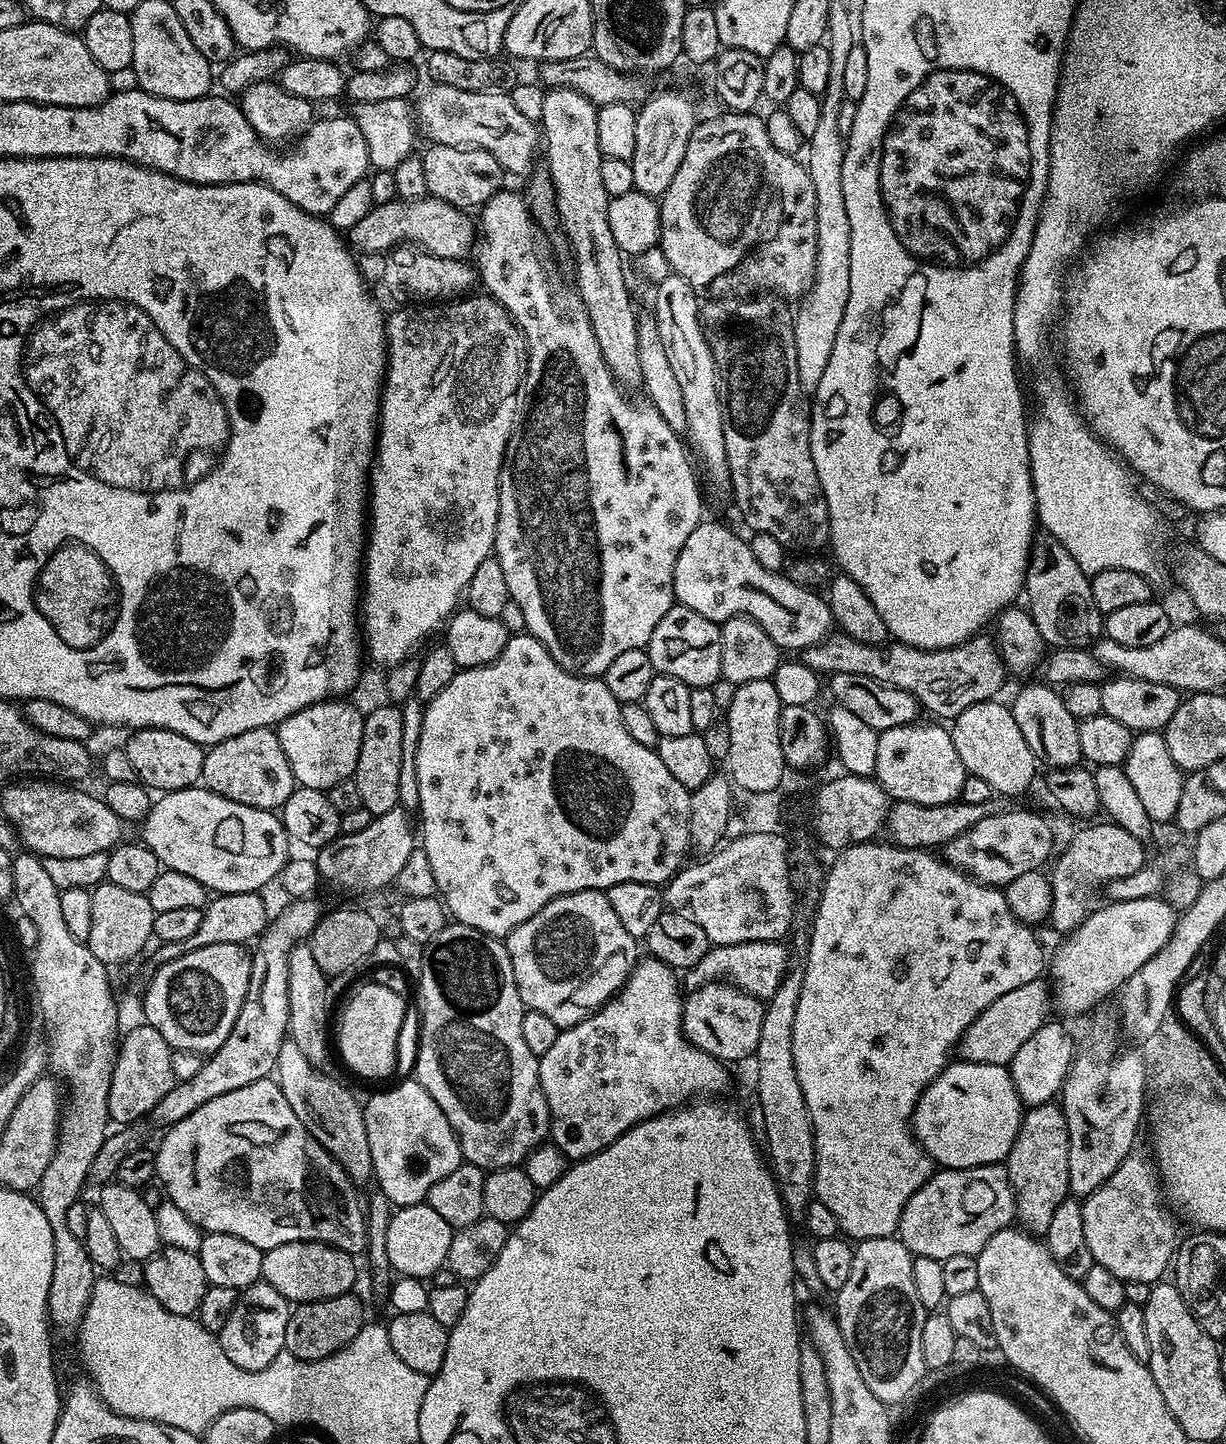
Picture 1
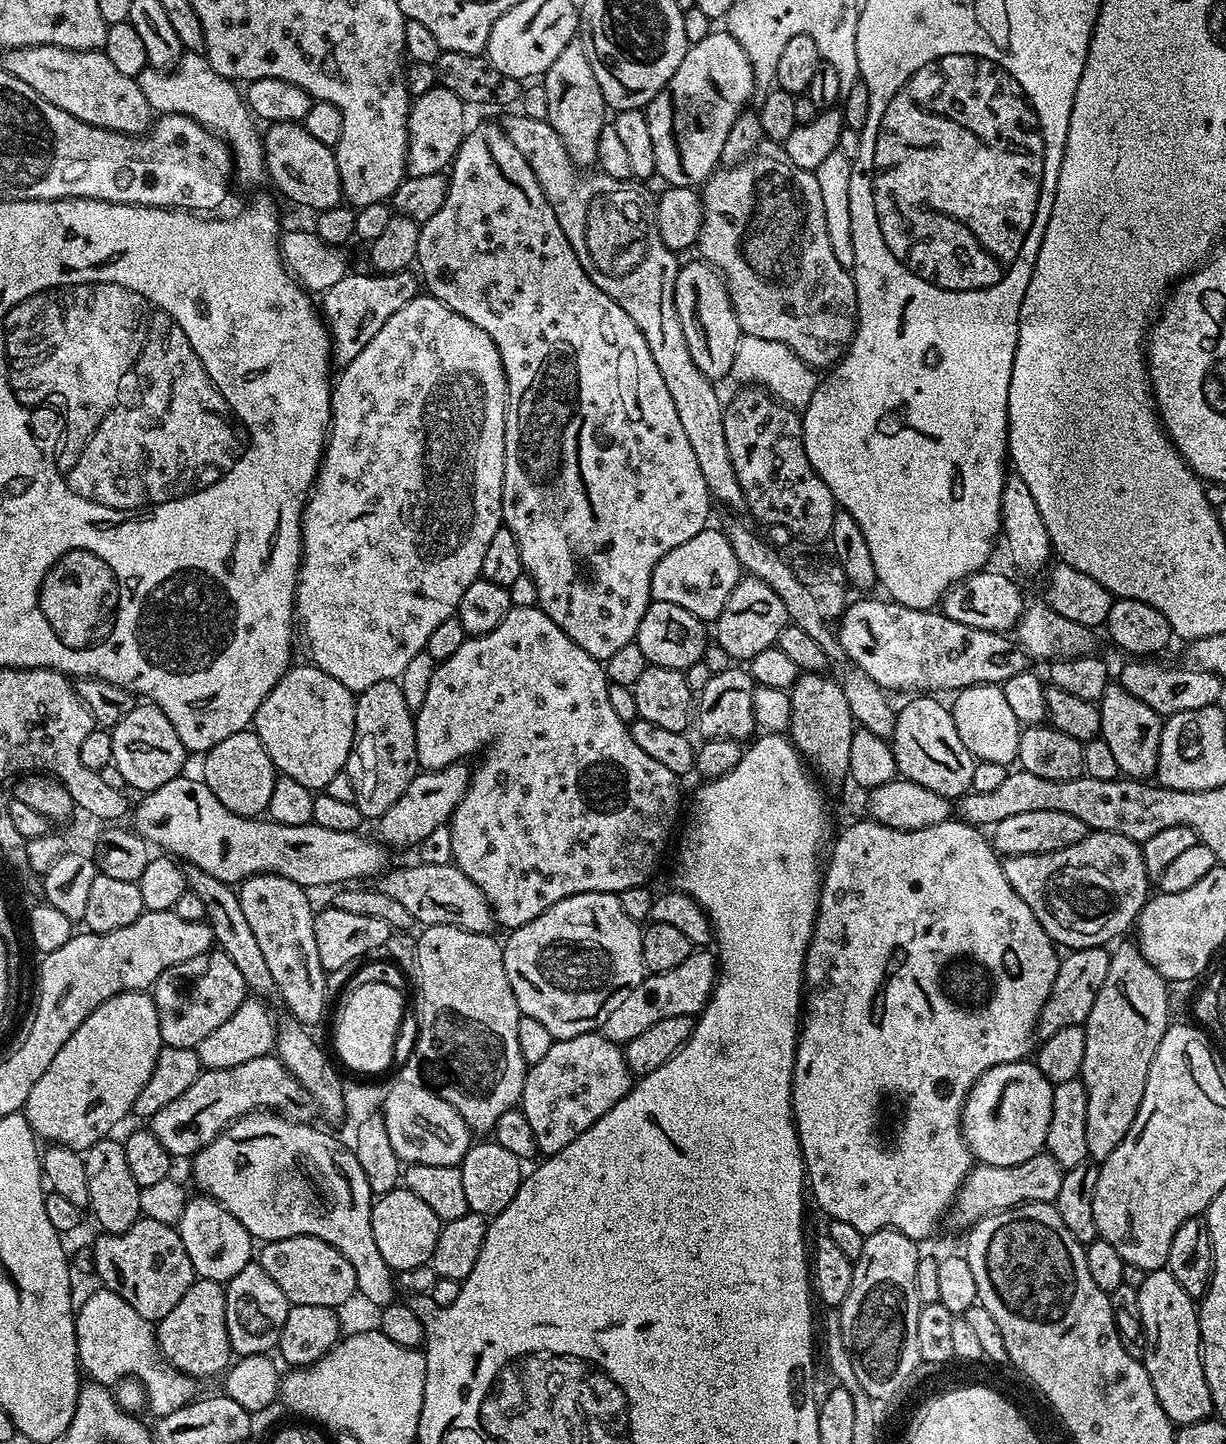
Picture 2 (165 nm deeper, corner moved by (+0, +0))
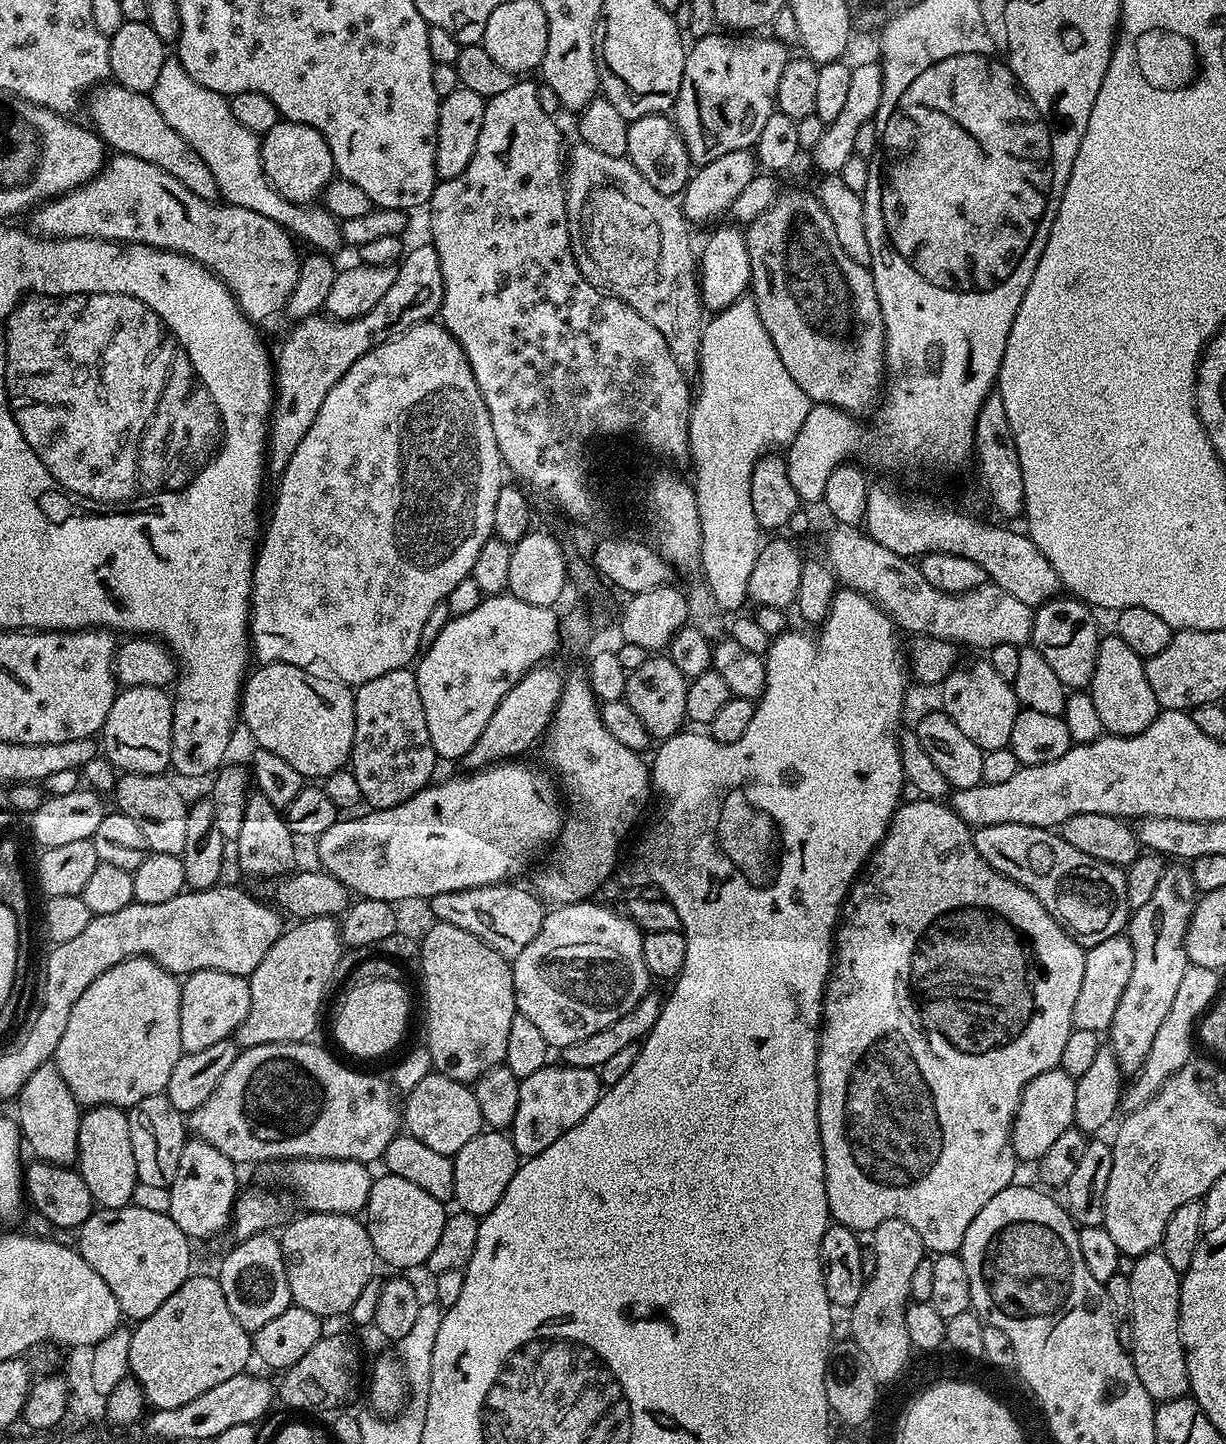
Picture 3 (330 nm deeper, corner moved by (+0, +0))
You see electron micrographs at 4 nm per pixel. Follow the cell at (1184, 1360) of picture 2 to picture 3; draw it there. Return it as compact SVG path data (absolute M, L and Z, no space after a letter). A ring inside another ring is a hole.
M1153 1250L1136 1257L1134 1272L1127 1277L1132 1303L1130 1355L1138 1382L1146 1386L1146 1394L1150 1394L1153 1402L1177 1400L1189 1395L1186 1354L1180 1337L1181 1273L1166 1262L1163 1252Z

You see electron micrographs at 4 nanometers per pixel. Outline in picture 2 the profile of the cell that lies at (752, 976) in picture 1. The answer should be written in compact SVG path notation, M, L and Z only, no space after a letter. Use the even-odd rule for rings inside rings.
M693 950L686 962L674 966L674 970L645 975L643 982L623 993L615 1007L605 1015L602 1035L623 1046L638 1038L638 1034L644 1033L649 1026L654 1026L654 1022L662 1022L662 1018L695 1017L703 1012L712 997L718 975L717 957L706 951Z

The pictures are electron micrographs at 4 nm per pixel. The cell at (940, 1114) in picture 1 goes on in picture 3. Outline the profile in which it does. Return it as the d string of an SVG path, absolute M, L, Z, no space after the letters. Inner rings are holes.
M1060 1067L1038 1074L1038 1078L1026 1085L1016 1118L1012 1122L1012 1149L1016 1152L1017 1161L1039 1161L1046 1150L1050 1150L1050 1145L1068 1128L1073 1127L1075 1089L1074 1077L1066 1074Z

